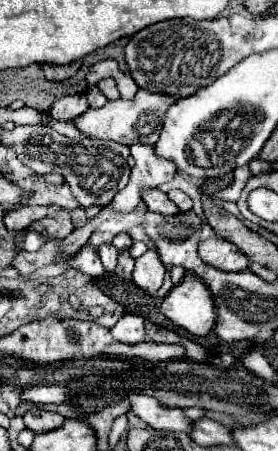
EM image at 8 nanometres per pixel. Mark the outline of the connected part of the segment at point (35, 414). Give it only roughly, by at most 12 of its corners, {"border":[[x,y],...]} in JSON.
{"border":[[32,408],[24,424],[34,434],[44,434],[62,426],[64,418],[56,412]]}

